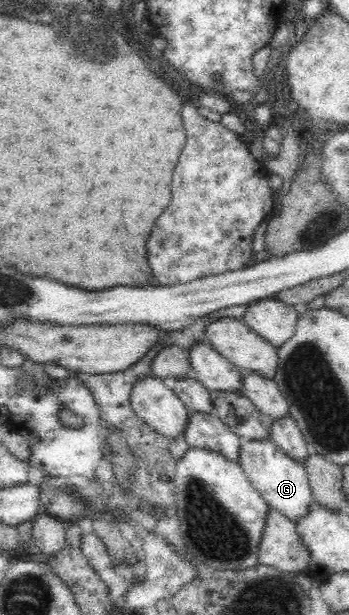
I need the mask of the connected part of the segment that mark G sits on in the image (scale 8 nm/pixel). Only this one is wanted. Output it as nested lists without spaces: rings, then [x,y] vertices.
[[[270,432],[268,436],[261,439],[243,437],[238,452],[237,463],[243,468],[243,472],[269,507],[280,511],[291,522],[298,521],[306,515],[313,498],[308,473],[303,462],[300,463],[289,457],[272,440]]]

